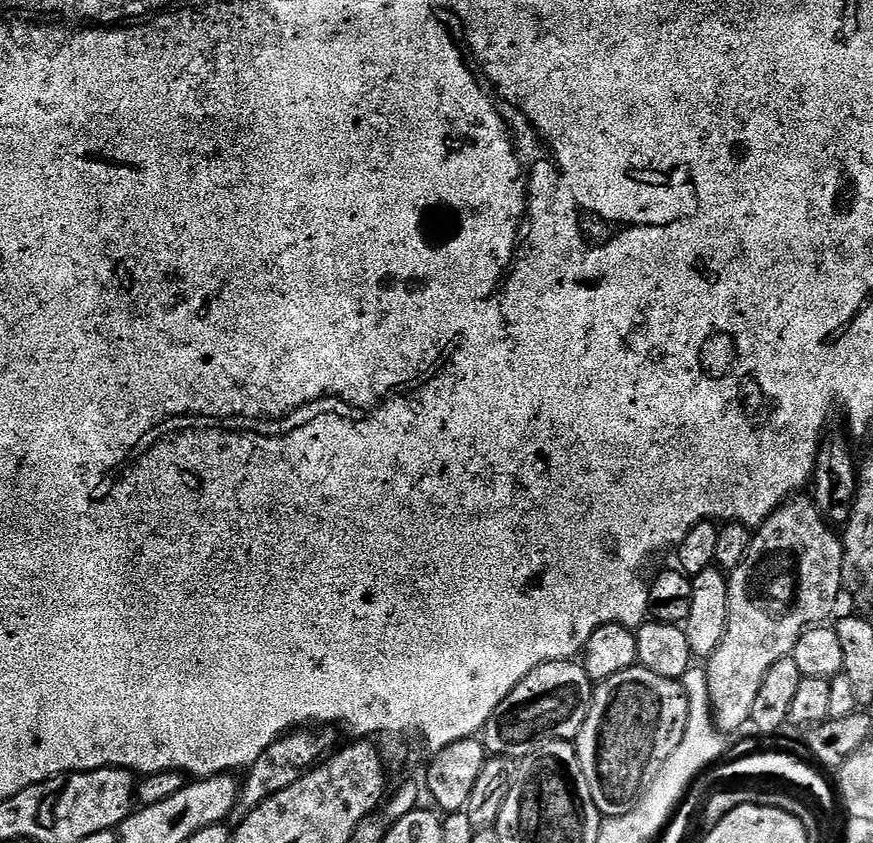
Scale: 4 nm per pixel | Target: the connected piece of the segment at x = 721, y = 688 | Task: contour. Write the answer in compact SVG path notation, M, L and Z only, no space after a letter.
M792 498L780 505L775 512L772 513L770 519L764 521L755 529L752 537L752 545L746 554L746 558L741 564L731 569L728 576L728 625L726 626L726 634L722 638L722 642L718 646L718 650L714 650L714 654L707 657L706 671L708 673L708 689L710 690L710 698L712 699L712 715L716 717L716 726L721 732L731 734L739 730L743 724L747 725L752 718L754 710L754 702L758 698L758 694L762 690L762 682L766 678L766 674L770 670L770 666L774 666L774 662L778 662L783 656L791 656L794 646L798 642L798 638L807 628L820 626L825 623L824 620L836 608L836 599L840 596L840 588L844 584L844 542L838 535L837 529L824 519L820 507L816 504L815 499L800 500L801 498Z

